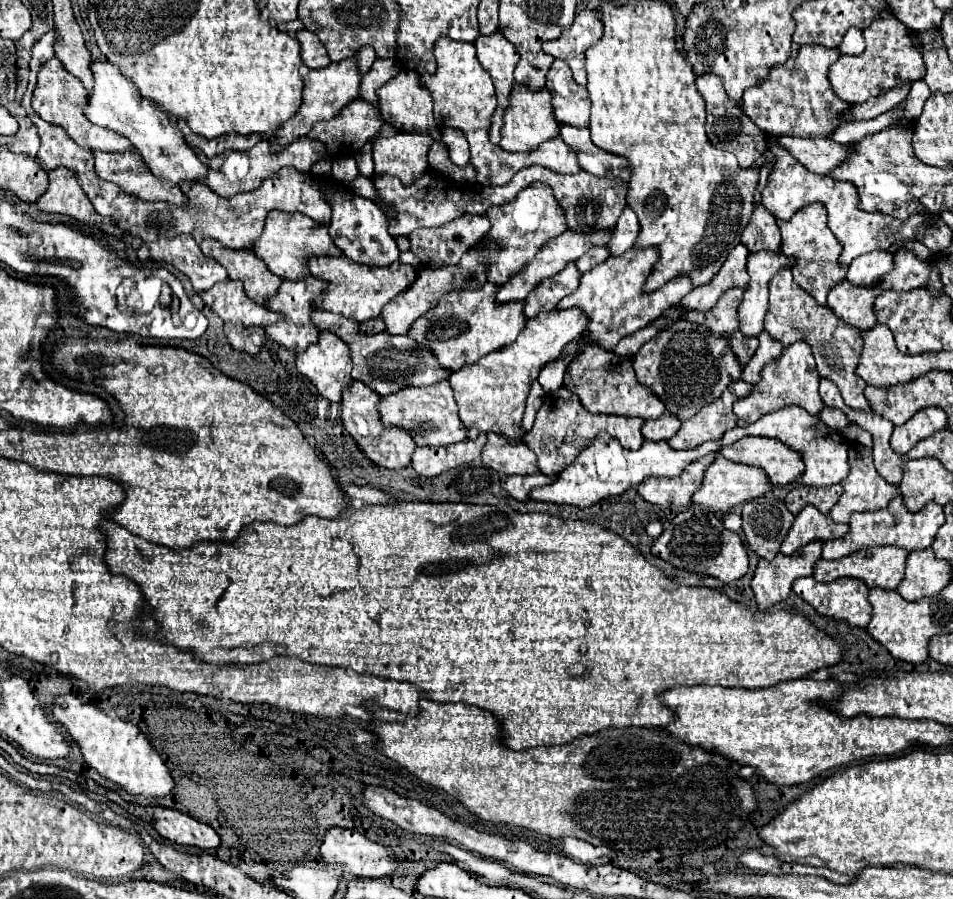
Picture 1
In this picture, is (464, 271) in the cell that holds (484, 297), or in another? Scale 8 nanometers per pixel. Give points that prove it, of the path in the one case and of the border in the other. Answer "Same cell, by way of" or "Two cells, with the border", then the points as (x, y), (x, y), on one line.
Two cells, with the border (409, 330), (419, 316), (427, 313), (443, 296), (449, 295), (449, 292), (479, 289), (488, 282)

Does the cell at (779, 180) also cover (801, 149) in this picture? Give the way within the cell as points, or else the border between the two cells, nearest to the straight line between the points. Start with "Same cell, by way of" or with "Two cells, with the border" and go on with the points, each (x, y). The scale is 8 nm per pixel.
Two cells, with the border (777, 139), (800, 163), (802, 163), (804, 167), (806, 167), (807, 170), (812, 171), (812, 173), (819, 173), (820, 175), (830, 174)

